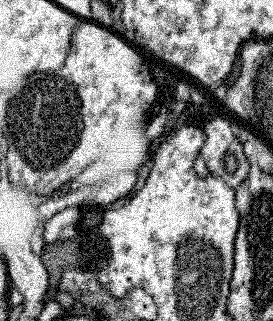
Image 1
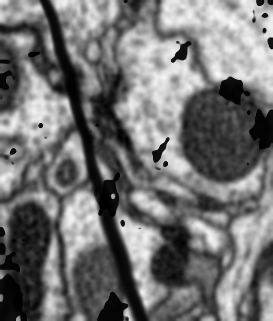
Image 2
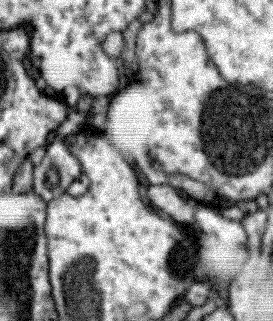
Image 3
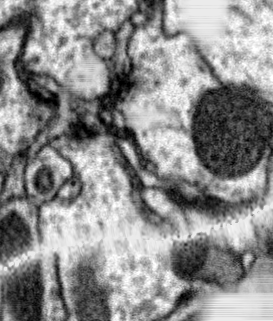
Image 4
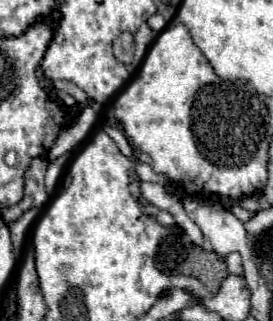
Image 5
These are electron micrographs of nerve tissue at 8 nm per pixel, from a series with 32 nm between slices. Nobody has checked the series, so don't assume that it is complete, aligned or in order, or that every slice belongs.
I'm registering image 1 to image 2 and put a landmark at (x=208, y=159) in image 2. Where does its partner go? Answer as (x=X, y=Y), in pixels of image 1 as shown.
(x=59, y=146)

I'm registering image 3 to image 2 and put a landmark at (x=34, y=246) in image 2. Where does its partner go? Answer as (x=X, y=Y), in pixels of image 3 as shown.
(x=23, y=249)

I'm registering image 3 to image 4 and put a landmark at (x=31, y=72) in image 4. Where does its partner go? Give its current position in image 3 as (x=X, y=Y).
(x=39, y=70)

